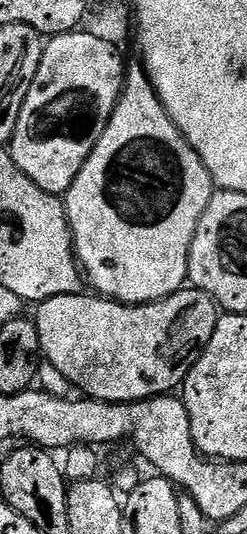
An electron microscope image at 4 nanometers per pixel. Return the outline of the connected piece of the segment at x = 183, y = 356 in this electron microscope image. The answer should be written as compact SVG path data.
M185 287L176 292L172 296L168 296L164 300L151 301L149 304L127 305L121 301L113 301L111 298L103 298L99 295L86 295L87 293L74 293L54 296L41 302L37 306L37 313L34 314L36 322L36 330L39 335L39 343L43 358L48 359L49 363L65 377L72 385L77 385L81 389L85 398L93 401L111 401L113 403L127 403L129 401L145 401L151 397L162 397L171 394L173 391L179 390L183 386L184 381L190 375L190 371L194 367L194 363L198 363L198 359L202 355L202 351L206 351L206 347L210 341L210 336L214 333L214 327L220 318L220 308L212 296L206 295L200 289Z

